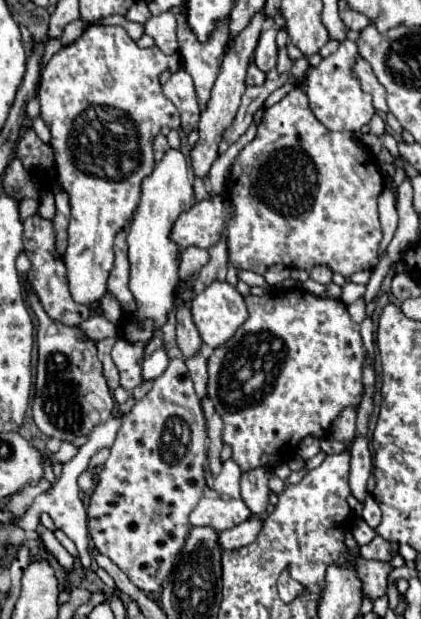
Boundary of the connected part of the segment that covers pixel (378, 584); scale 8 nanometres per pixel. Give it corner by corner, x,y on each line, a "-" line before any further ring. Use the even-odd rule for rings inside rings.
357,556
357,564
361,564
361,584
365,584
363,598
377,600
387,594
387,574
393,570
391,564
379,560
363,560

